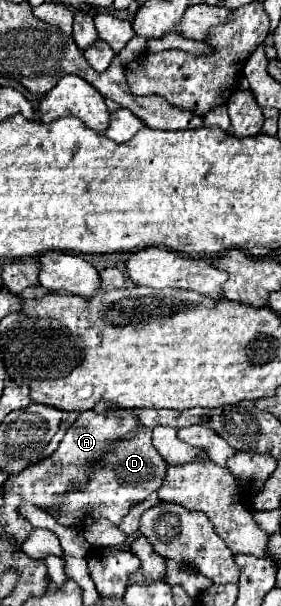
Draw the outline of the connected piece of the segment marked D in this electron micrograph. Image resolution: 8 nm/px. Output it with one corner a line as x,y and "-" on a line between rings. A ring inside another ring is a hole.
152,429
138,431
136,435
132,435
132,439
124,439
124,443
116,447
114,457
108,455
108,459
104,459
104,463
96,467
84,491
72,491
72,495
68,495
68,499
62,501
60,515
56,515
56,519
66,527
92,525
102,517
118,525
132,505
136,505
138,501
146,499
146,495
162,487
166,469
168,469
168,463
160,457
156,447
152,445

